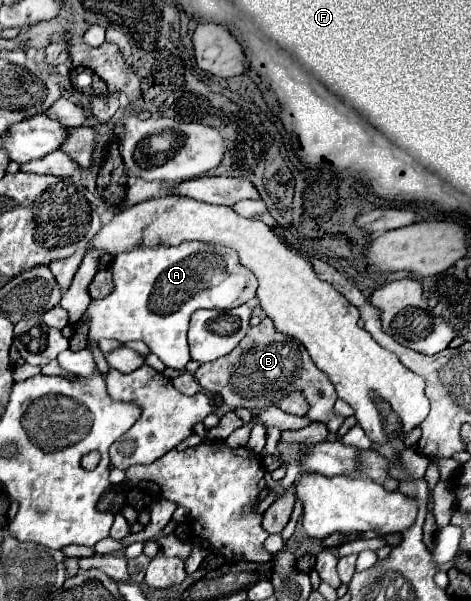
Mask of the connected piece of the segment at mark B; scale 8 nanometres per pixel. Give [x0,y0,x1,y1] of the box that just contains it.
[195,318,335,422]

